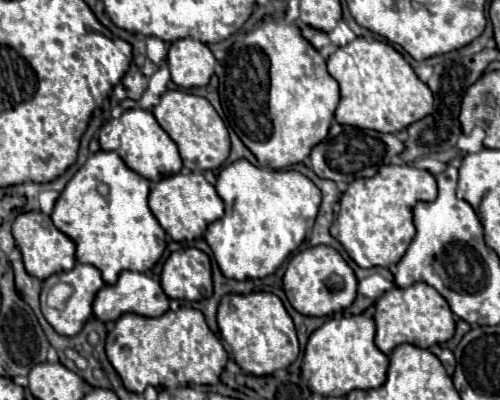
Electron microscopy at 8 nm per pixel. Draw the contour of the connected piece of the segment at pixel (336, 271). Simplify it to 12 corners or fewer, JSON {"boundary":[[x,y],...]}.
{"boundary":[[328,245],[288,261],[286,297],[302,315],[350,307],[358,281]]}

